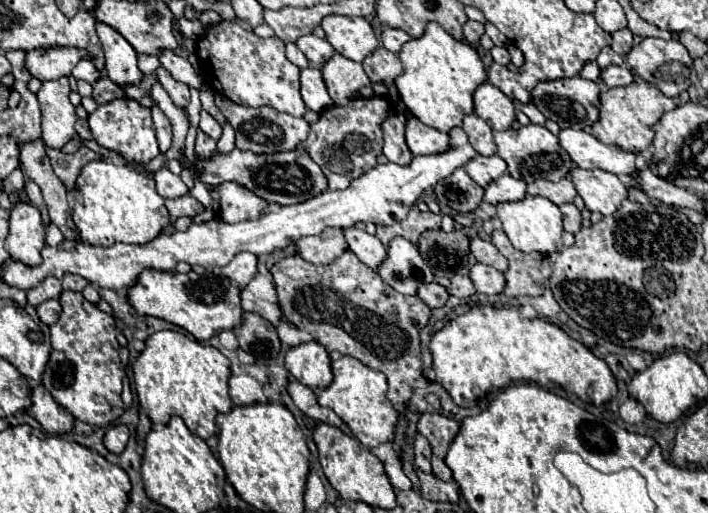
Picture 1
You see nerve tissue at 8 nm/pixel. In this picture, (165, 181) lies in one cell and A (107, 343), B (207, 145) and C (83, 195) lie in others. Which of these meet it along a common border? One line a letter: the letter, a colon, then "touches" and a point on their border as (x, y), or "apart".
A: apart
B: apart
C: touches (156, 189)

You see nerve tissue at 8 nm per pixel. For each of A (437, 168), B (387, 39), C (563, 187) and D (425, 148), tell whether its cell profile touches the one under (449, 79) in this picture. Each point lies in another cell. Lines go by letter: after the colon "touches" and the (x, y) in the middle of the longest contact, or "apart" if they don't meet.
A: touches (454, 127)
B: touches (402, 45)
C: apart
D: touches (428, 125)

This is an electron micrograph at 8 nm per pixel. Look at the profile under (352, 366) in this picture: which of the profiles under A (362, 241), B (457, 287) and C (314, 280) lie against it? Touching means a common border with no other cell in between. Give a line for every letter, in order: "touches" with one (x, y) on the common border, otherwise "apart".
A: apart
B: apart
C: touches (381, 373)

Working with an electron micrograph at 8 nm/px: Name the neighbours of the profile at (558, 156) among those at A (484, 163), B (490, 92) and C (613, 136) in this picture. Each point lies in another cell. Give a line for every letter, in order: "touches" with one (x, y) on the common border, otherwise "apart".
A: touches (502, 160)
B: touches (502, 130)
C: apart

